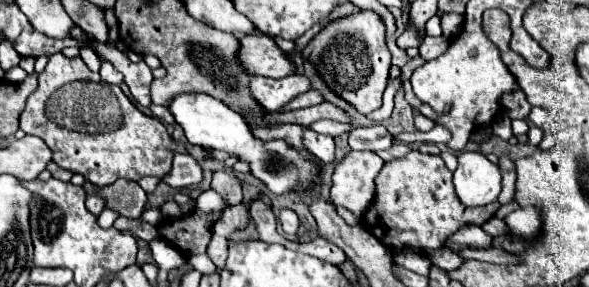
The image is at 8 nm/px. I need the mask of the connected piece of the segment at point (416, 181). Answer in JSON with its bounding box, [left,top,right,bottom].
[362,150,500,252]

